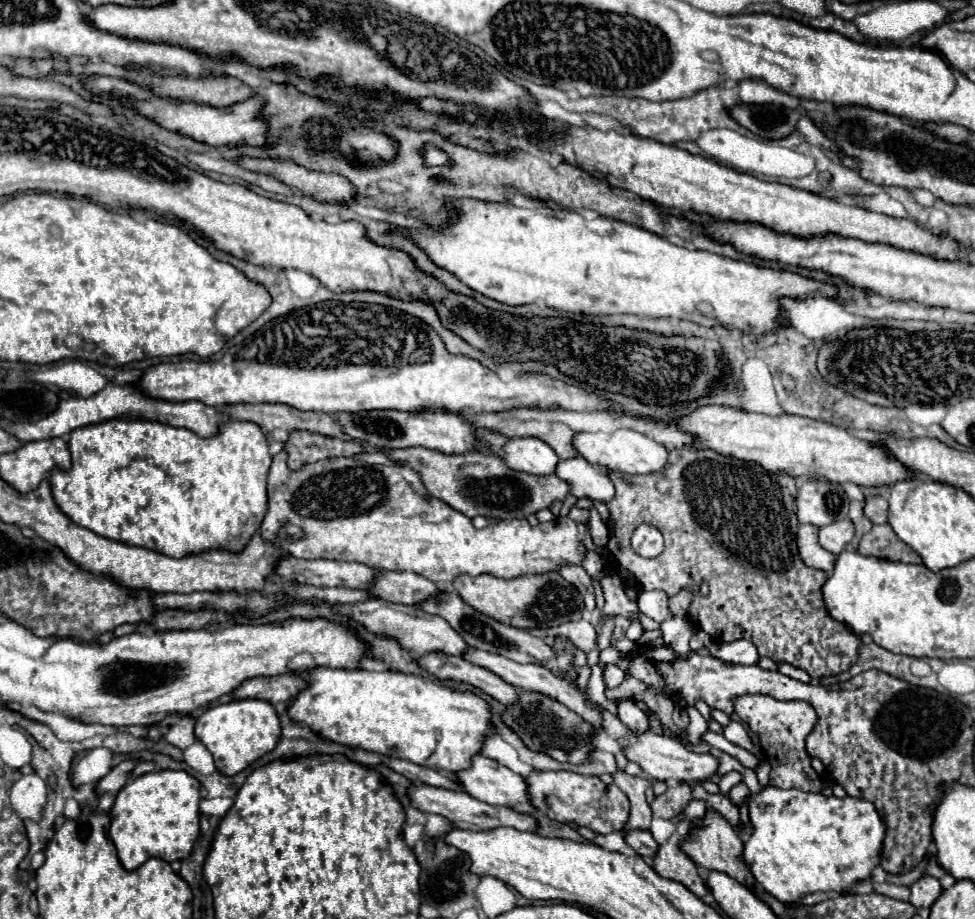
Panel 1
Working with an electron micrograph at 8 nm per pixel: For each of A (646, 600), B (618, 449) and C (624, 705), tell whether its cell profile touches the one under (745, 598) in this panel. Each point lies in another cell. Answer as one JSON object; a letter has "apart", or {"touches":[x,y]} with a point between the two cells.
{"A":{"touches":[656,589]},"B":{"touches":[642,474]},"C":"apart"}

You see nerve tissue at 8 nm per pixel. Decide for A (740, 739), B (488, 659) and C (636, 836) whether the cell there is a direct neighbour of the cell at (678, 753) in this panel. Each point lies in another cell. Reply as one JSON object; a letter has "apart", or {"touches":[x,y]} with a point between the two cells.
{"A":"apart","B":{"touches":[592,708]},"C":"apart"}

